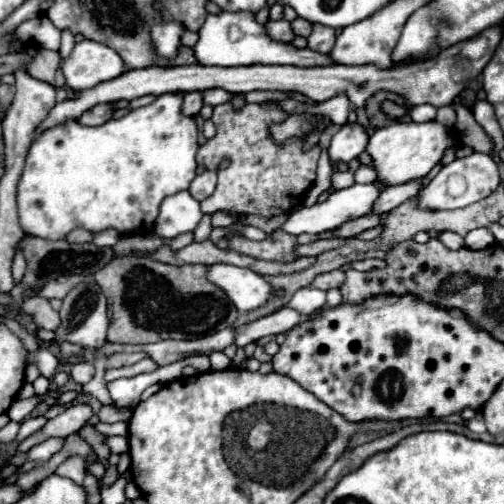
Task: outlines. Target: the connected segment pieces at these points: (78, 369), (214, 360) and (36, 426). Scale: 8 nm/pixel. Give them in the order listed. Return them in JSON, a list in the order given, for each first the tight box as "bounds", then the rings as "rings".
[{"bounds":[71,361,95,385],"rings":[[[85,361],[85,363],[77,363],[77,365],[71,367],[71,377],[73,377],[75,383],[79,383],[79,385],[85,385],[87,381],[91,381],[93,373],[95,373],[95,369],[93,369],[93,365],[87,363],[87,361]]]},{"bounds":[209,351,232,370],"rings":[[[216,351],[209,355],[211,359],[211,369],[224,370],[232,364],[231,360],[224,354],[224,352]]]},{"bounds":[18,417,47,442],"rings":[[[36,417],[23,420],[18,432],[18,441],[21,442],[26,439],[29,435],[38,431],[47,423],[47,419],[44,417]]]}]

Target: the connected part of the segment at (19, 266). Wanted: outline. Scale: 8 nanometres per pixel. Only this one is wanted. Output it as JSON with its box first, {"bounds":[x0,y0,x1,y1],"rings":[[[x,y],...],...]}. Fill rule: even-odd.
{"bounds":[12,250,26,283],"rings":[[[18,250],[14,256],[12,263],[12,275],[16,283],[19,283],[22,280],[25,270],[26,261],[23,252],[21,250]]]}

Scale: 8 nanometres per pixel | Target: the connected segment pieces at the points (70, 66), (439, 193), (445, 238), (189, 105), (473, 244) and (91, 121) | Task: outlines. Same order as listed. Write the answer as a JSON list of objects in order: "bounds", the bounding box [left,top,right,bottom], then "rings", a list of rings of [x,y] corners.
[{"bounds":[61,39,127,91],"rings":[[[83,39],[75,45],[69,59],[61,63],[65,81],[73,91],[95,87],[97,83],[115,79],[127,71],[119,53],[111,47]]]},{"bounds":[419,153,499,209],"rings":[[[473,153],[465,159],[455,159],[453,163],[441,167],[435,179],[419,191],[419,207],[423,209],[459,209],[477,203],[491,195],[499,185],[497,163],[487,153]]]},{"bounds":[429,231,463,251],"rings":[[[431,231],[429,233],[433,239],[439,239],[447,249],[451,251],[457,251],[457,249],[463,249],[463,237],[453,233],[453,231],[443,231],[443,233],[437,233],[437,231]]]},{"bounds":[181,91,203,117],"rings":[[[193,91],[193,93],[185,93],[183,107],[181,107],[183,115],[187,115],[187,117],[195,117],[195,115],[199,113],[201,107],[203,107],[203,103],[201,103],[201,93],[197,93],[197,91]]]},{"bounds":[465,227,495,251],"rings":[[[485,227],[473,229],[473,231],[465,237],[465,247],[467,247],[467,249],[473,249],[473,251],[485,249],[485,247],[489,247],[491,243],[495,243],[495,237],[493,237],[493,233],[491,233],[489,229],[485,229]]]},{"bounds":[79,105,113,125],"rings":[[[103,105],[103,107],[93,107],[91,111],[85,111],[81,117],[79,117],[79,123],[81,125],[103,125],[105,121],[111,119],[111,113],[113,113],[113,105]]]}]

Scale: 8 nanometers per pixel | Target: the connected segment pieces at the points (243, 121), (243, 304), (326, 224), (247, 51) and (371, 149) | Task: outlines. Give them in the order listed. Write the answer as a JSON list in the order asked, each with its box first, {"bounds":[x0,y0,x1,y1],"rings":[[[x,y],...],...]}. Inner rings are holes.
[{"bounds":[197,103,319,217],"rings":[[[223,103],[215,107],[215,129],[217,135],[209,139],[209,145],[203,145],[197,153],[197,163],[207,169],[215,169],[219,179],[215,193],[201,201],[203,213],[215,213],[221,209],[237,211],[237,213],[257,213],[261,217],[275,217],[291,211],[295,205],[303,201],[303,195],[315,181],[319,147],[311,151],[301,151],[299,143],[287,143],[287,147],[279,147],[267,139],[267,123],[271,119],[283,119],[287,115],[279,107],[267,107],[265,103],[245,105],[241,111],[235,111],[231,103]],[[221,159],[229,159],[231,165],[227,169],[217,169]]]},{"bounds":[209,263,271,313],"rings":[[[217,263],[209,267],[209,279],[227,293],[239,313],[253,311],[271,297],[271,285],[251,269]]]},{"bounds":[281,183,381,235],"rings":[[[355,183],[349,189],[333,191],[325,203],[315,203],[313,207],[301,207],[299,211],[293,211],[281,229],[285,233],[291,233],[291,235],[301,235],[301,233],[315,235],[315,233],[323,233],[323,231],[333,231],[335,227],[339,227],[341,223],[345,223],[349,219],[367,215],[379,193],[381,193],[381,187],[377,187],[375,183],[369,183],[369,185],[357,185]]]},{"bounds":[193,11,333,67],"rings":[[[221,11],[217,15],[207,15],[205,23],[201,25],[201,29],[197,31],[199,39],[193,47],[195,59],[201,65],[219,65],[219,67],[239,67],[239,65],[273,65],[273,63],[281,63],[281,65],[301,65],[301,67],[313,67],[313,65],[331,65],[333,61],[327,59],[327,55],[317,53],[317,51],[309,51],[309,49],[297,49],[291,43],[281,43],[269,37],[269,33],[265,31],[265,25],[257,23],[255,13],[251,11]],[[231,25],[237,25],[237,29],[241,31],[239,35],[233,37],[233,33],[229,33]]]},{"bounds":[367,121,453,187],"rings":[[[437,121],[427,123],[395,123],[383,129],[377,129],[367,143],[367,153],[373,159],[377,171],[377,181],[385,187],[403,185],[413,179],[425,177],[443,157],[443,151],[453,145],[453,137],[447,127]]]}]

